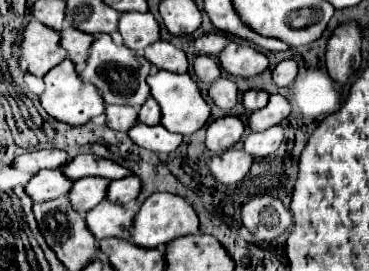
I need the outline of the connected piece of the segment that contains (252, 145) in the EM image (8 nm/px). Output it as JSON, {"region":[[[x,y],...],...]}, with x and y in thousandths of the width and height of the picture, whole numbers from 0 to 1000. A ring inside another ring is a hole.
{"region":[[[737,465],[737,472],[726,472],[721,487],[678,487],[678,494],[661,509],[661,554],[667,554],[688,590],[721,583],[721,576],[732,576],[732,568],[759,539],[764,502],[770,502],[764,465]]]}

